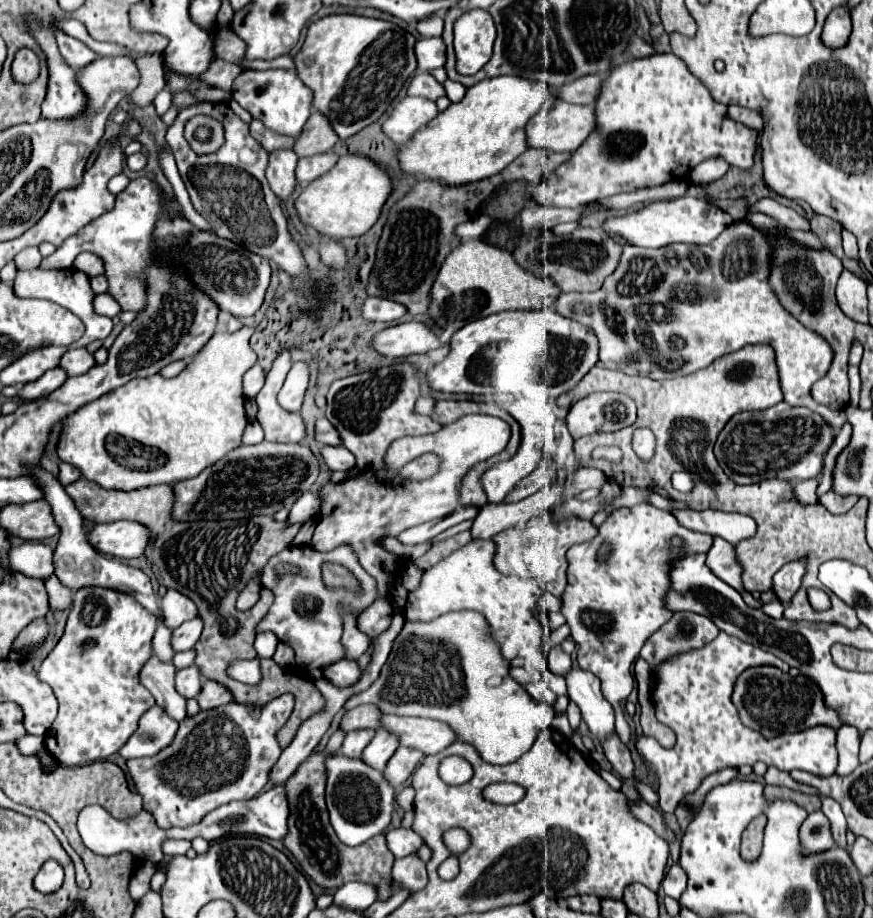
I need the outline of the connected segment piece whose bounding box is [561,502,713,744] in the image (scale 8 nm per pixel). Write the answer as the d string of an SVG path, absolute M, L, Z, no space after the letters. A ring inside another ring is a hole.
M641 502L641 504L631 506L631 508L615 510L601 524L597 538L575 544L567 550L569 568L567 568L567 588L563 592L563 610L561 612L567 620L567 624L571 626L571 638L579 646L577 662L583 670L593 672L601 680L601 692L607 698L607 702L613 704L613 708L615 708L617 734L625 744L629 742L629 726L625 722L621 702L627 700L627 696L633 690L631 664L639 656L639 650L649 640L649 636L653 632L657 632L673 616L673 612L669 612L669 608L665 606L665 598L667 598L669 586L671 586L669 572L673 568L673 560L677 560L681 556L689 556L689 554L707 554L711 544L713 544L711 534L687 530L675 520L675 516L671 512ZM673 536L683 540L683 546L679 550L673 550L673 546L671 546ZM601 542L611 544L611 554L609 554L609 560L605 564L595 560L595 554L597 554Z

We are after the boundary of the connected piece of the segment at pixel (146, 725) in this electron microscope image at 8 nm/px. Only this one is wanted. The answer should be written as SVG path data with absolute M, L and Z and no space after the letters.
M155 704L141 716L133 738L129 738L129 742L119 750L119 754L125 760L155 756L159 750L169 746L177 728L179 724L173 722L173 718L169 718L169 714L165 714L165 710Z

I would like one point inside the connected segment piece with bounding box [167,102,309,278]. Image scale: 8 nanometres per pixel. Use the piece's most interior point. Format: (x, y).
(244, 210)

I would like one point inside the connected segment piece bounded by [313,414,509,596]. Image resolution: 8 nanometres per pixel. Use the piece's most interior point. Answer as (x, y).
(360, 511)

